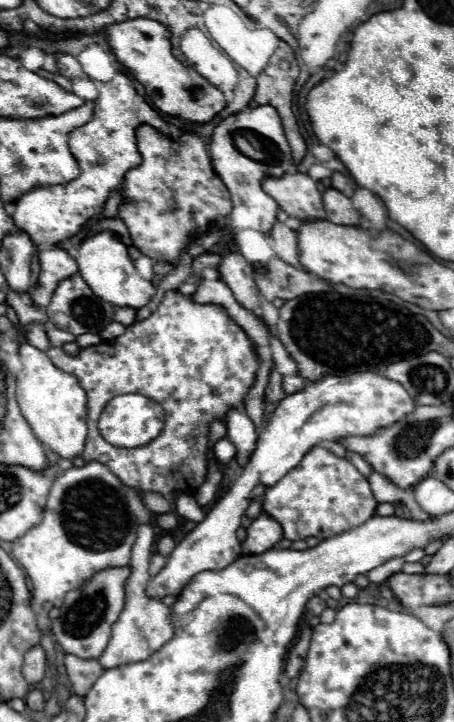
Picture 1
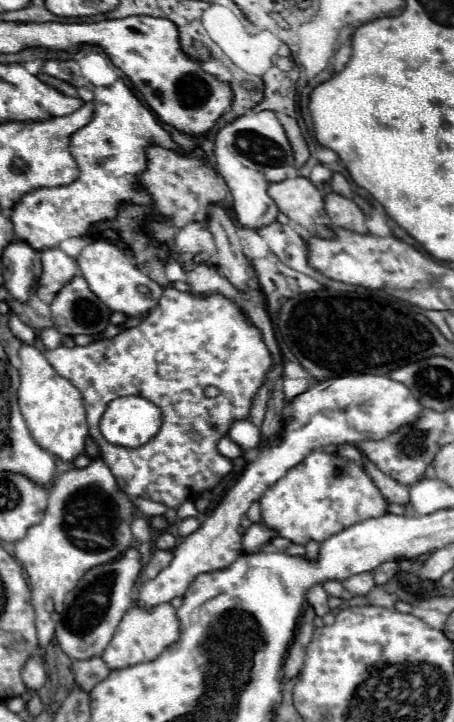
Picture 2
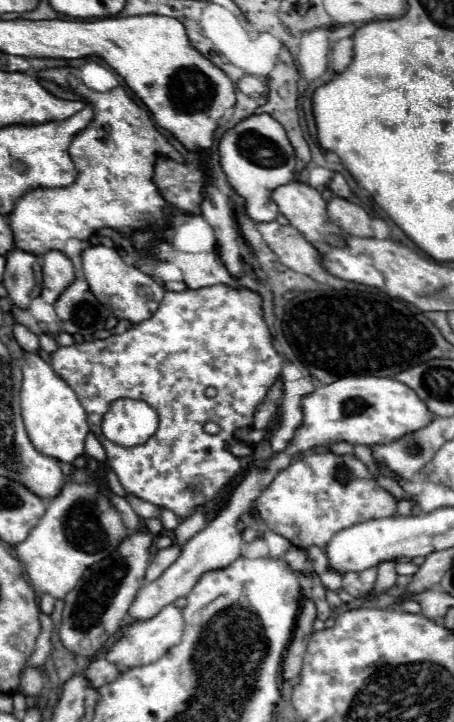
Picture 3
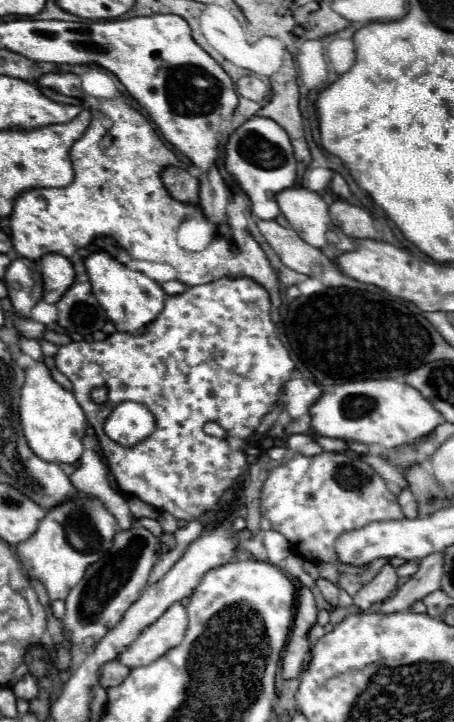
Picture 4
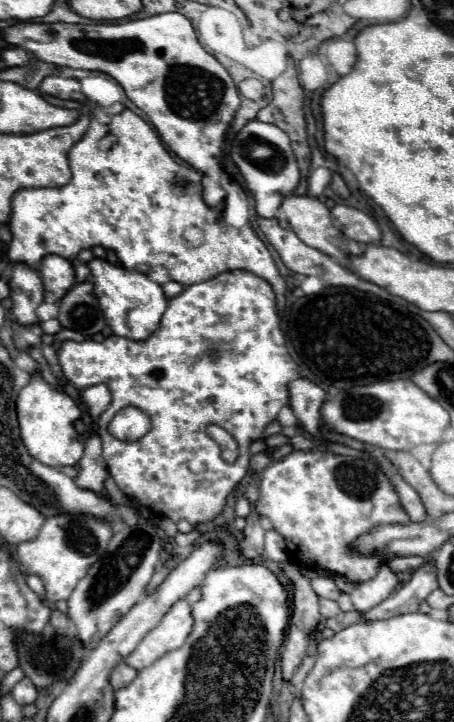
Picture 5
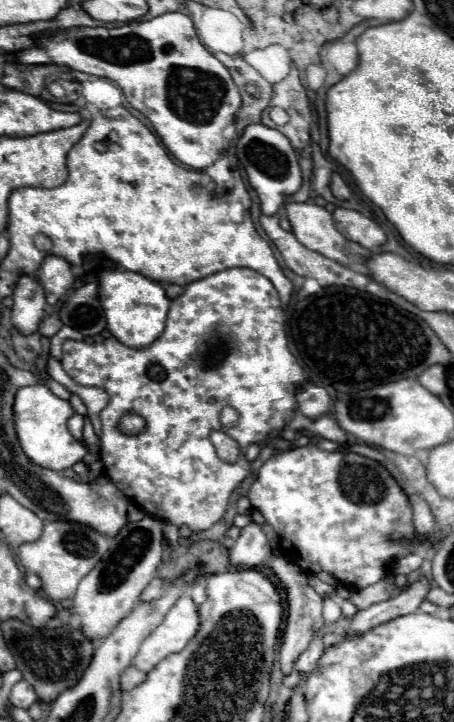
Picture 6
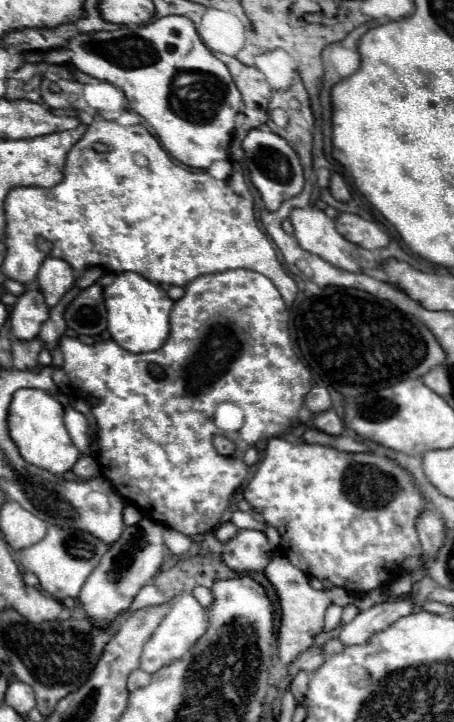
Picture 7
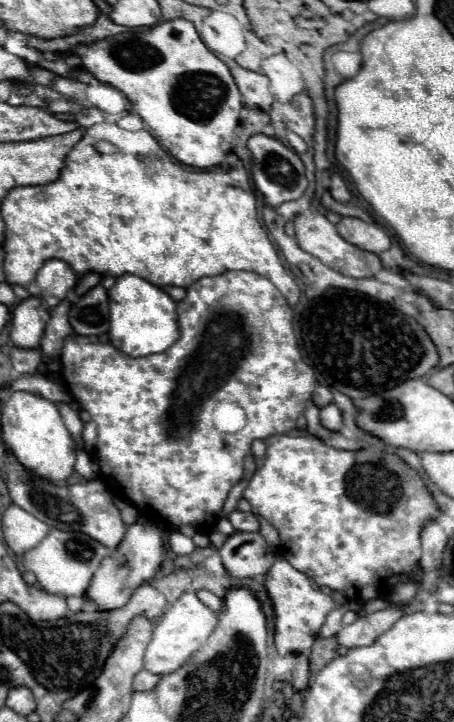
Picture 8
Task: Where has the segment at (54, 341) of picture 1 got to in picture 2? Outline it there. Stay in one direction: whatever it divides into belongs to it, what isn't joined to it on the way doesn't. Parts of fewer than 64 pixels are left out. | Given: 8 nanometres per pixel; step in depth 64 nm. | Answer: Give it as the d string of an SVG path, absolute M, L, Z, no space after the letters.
M46 328L46 330L40 332L40 338L42 338L44 348L46 350L52 350L52 348L58 348L62 344L62 338L64 336L58 330L54 330L54 328Z

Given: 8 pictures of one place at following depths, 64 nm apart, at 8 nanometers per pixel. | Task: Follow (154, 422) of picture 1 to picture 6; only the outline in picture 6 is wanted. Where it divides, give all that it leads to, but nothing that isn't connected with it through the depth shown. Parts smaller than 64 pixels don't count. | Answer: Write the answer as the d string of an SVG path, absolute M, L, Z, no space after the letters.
M128 414L128 416L122 418L120 428L122 428L122 432L126 432L126 434L138 434L138 432L144 430L144 420L142 420L140 416L136 416L136 414Z

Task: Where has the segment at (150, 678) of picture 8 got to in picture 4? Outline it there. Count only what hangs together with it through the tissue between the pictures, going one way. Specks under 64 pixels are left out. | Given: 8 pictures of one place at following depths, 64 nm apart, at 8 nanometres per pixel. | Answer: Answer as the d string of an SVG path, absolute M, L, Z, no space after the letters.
M112 660L112 662L108 662L108 664L102 666L102 678L100 678L100 682L106 688L116 686L116 684L122 684L124 682L124 676L128 676L128 672L130 672L128 666L120 664L118 660Z

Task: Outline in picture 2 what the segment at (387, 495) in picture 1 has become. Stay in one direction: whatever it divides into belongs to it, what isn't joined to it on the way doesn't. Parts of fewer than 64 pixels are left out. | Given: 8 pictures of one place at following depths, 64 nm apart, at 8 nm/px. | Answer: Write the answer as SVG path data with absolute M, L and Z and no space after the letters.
M362 456L362 462L366 466L368 476L374 480L374 484L378 486L378 490L384 494L384 498L392 504L408 504L408 488L398 484L396 480L392 480L390 476L384 476L384 472L380 472L366 456Z

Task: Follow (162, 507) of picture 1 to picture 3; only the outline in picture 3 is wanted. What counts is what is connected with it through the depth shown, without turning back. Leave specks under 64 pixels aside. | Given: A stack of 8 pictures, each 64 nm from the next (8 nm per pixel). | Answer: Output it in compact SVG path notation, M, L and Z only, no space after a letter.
M128 494L126 500L132 504L132 510L134 510L142 520L146 520L146 518L158 518L160 512L162 512L162 508L158 508L158 506L146 502L146 500L140 500L138 496L130 496L130 494Z

